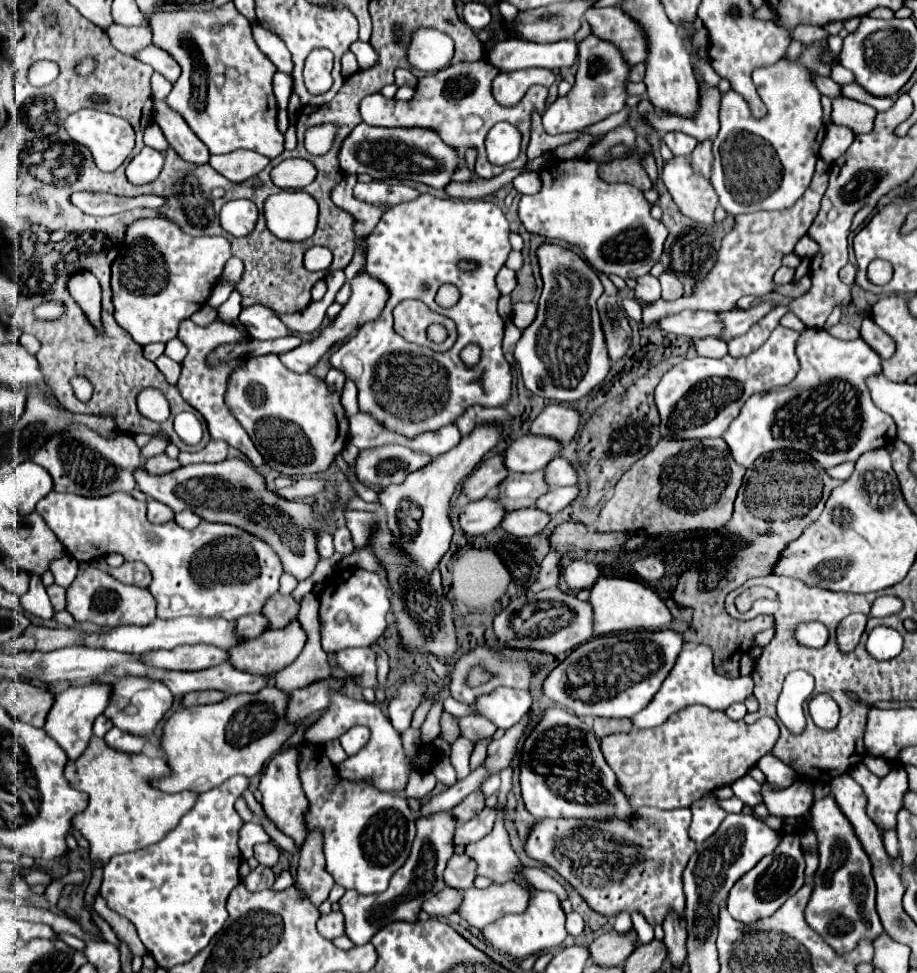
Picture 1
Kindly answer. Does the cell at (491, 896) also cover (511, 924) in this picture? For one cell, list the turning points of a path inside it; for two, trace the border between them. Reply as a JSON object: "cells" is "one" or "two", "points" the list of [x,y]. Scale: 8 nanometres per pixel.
{"cells":"two","points":[[481,930],[486,925],[507,914],[523,913],[528,908],[531,899],[531,888]]}

